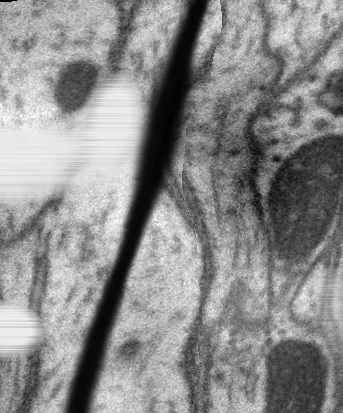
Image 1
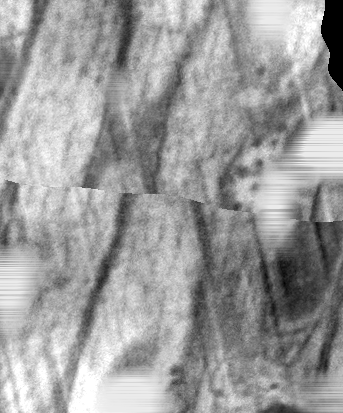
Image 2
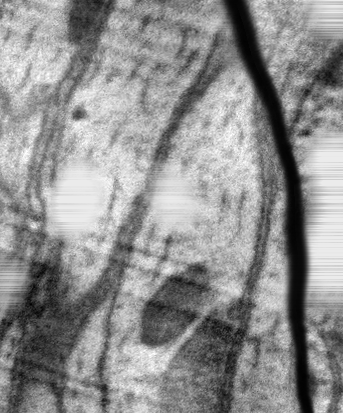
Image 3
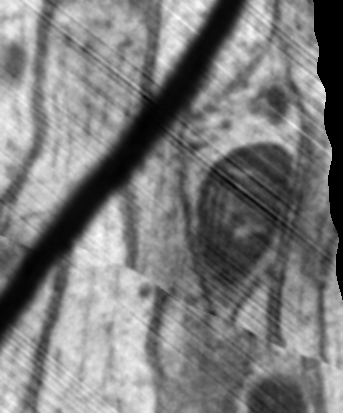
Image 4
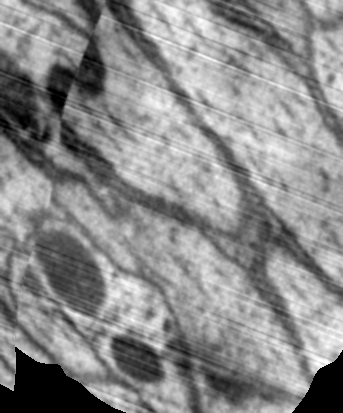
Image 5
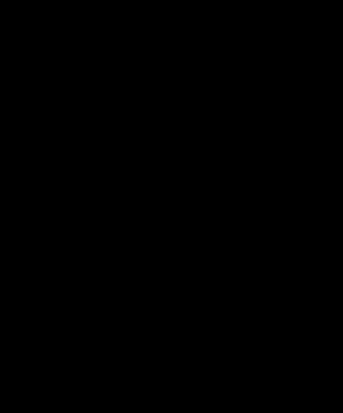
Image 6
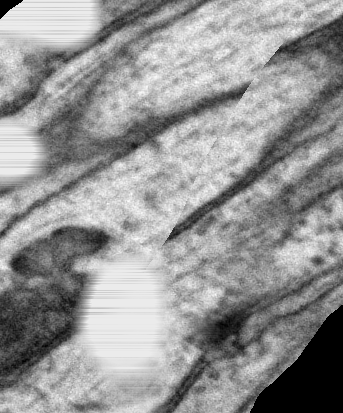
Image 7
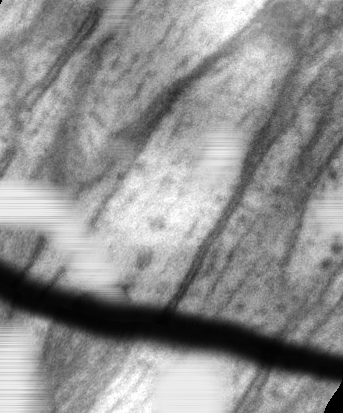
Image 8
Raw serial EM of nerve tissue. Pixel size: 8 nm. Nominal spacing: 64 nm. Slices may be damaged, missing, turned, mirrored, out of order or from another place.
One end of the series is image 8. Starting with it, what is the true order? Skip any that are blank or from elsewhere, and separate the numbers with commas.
8, 7, 3, 5, 2, 1, 4

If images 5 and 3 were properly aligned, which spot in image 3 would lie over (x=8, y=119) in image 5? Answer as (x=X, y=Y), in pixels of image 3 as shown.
(x=224, y=351)

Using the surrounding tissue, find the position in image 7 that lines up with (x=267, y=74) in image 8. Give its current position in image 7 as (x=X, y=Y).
(x=320, y=79)

